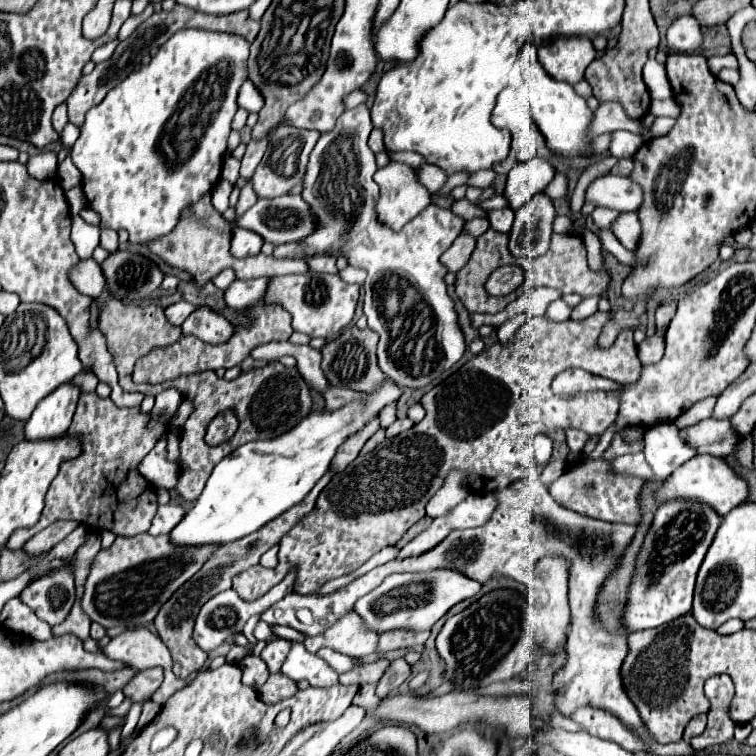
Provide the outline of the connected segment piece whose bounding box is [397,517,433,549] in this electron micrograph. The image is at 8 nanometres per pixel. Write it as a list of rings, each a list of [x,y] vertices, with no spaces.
[[[423,517],[421,521],[417,521],[417,523],[415,523],[415,525],[413,525],[405,535],[403,535],[403,539],[397,543],[397,547],[399,547],[399,549],[401,549],[401,547],[405,547],[405,545],[415,537],[415,535],[419,535],[421,531],[425,531],[425,529],[431,525],[431,521],[433,521],[431,517]]]

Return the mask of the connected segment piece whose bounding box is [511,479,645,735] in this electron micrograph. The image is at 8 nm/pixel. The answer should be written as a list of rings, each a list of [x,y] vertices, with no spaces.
[[[539,479],[513,483],[511,495],[519,495],[519,499],[515,499],[515,507],[519,507],[519,511],[527,511],[527,515],[523,515],[523,523],[527,523],[525,547],[531,547],[533,559],[563,555],[569,561],[571,631],[567,635],[567,663],[553,679],[555,703],[559,711],[569,717],[581,705],[595,705],[617,715],[633,733],[643,735],[643,721],[621,683],[621,665],[629,651],[627,637],[601,629],[595,613],[601,587],[617,571],[621,555],[637,533],[637,525],[607,523],[573,513],[571,509],[555,503],[549,489]]]

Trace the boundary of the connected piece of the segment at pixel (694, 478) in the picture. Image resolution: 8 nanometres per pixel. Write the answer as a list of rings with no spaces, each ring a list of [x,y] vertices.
[[[695,455],[693,459],[689,459],[683,467],[675,469],[673,475],[659,487],[657,491],[661,501],[667,499],[679,499],[679,497],[687,497],[687,499],[695,499],[695,501],[703,501],[707,505],[711,505],[721,517],[727,515],[733,507],[741,505],[747,501],[749,495],[749,485],[743,477],[739,477],[723,457],[713,457],[713,455]]]

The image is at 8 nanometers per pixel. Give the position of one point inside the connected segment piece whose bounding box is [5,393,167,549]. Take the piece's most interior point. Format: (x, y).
(115, 440)

